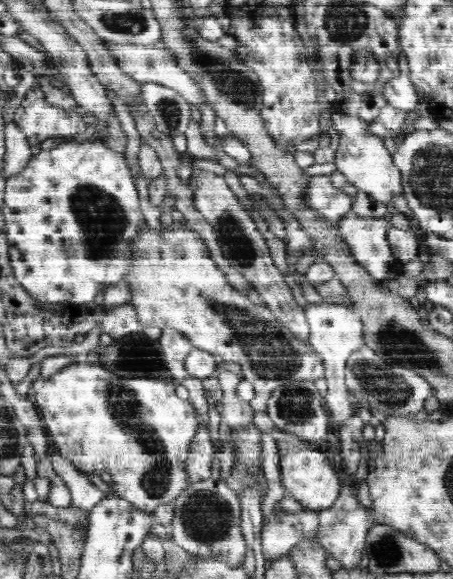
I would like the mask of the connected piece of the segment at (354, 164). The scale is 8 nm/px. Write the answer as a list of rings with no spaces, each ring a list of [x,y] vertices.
[[[341,110],[332,111],[331,116],[340,139],[334,161],[336,168],[346,176],[348,184],[353,184],[358,192],[370,196],[374,201],[384,204],[393,211],[395,198],[403,193],[402,176],[392,161],[392,155],[385,148],[383,140],[371,136],[370,132],[367,132],[367,124],[361,118],[349,116],[347,112]]]

